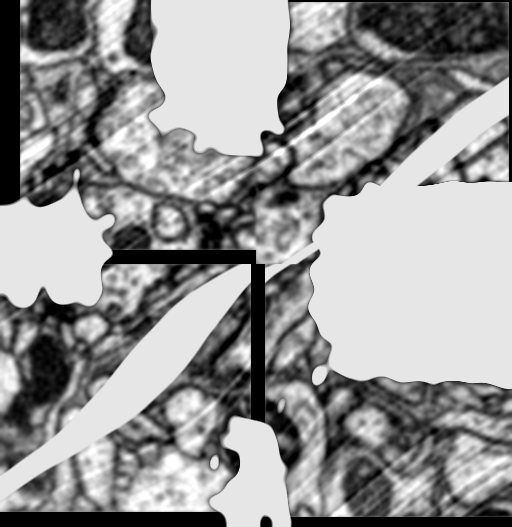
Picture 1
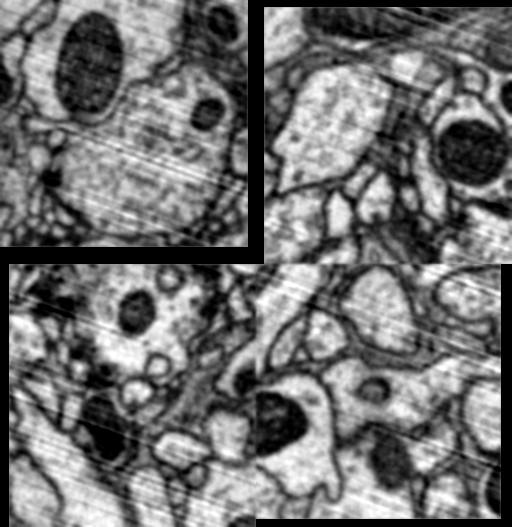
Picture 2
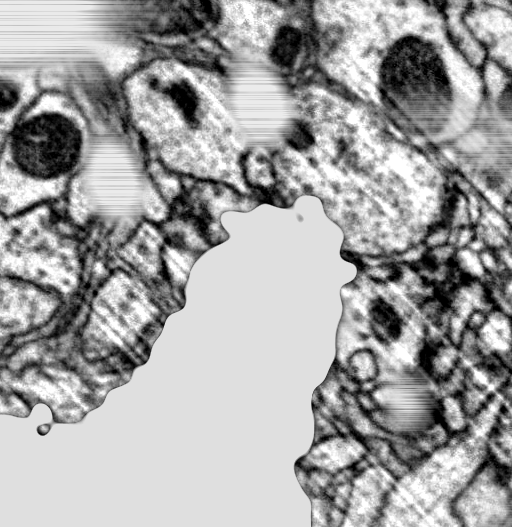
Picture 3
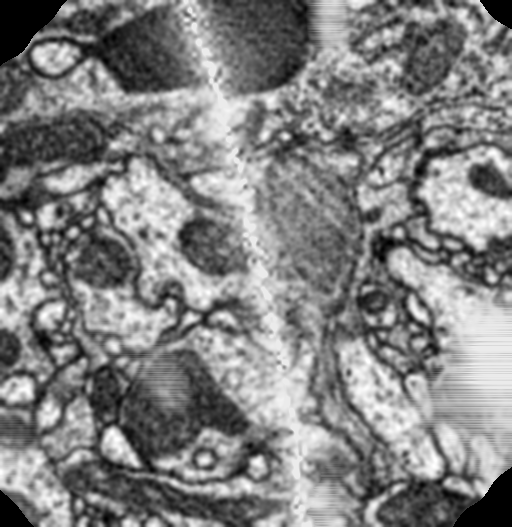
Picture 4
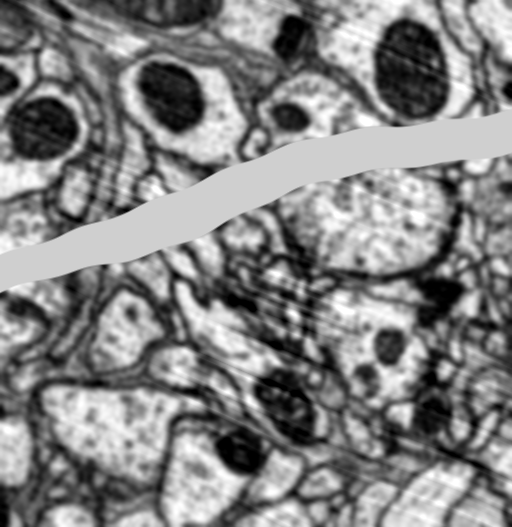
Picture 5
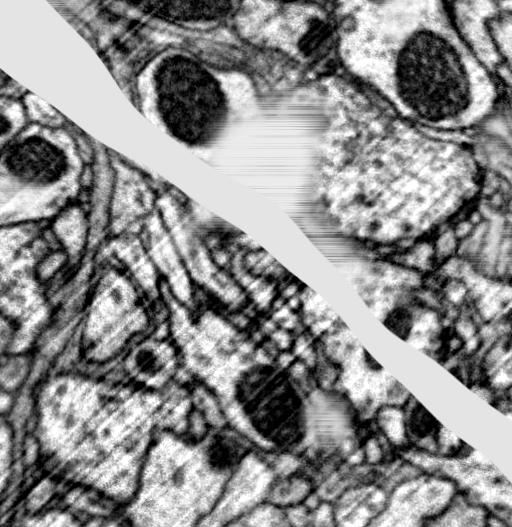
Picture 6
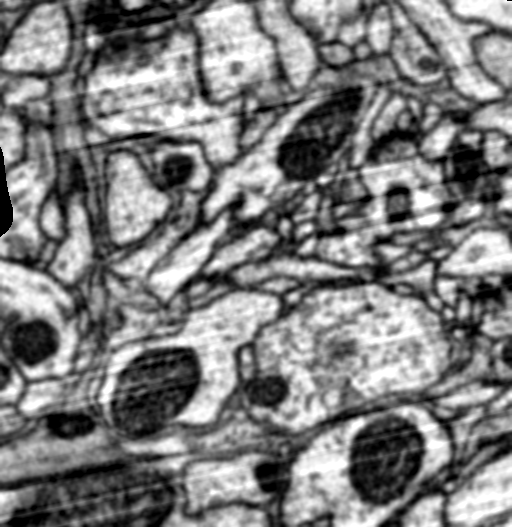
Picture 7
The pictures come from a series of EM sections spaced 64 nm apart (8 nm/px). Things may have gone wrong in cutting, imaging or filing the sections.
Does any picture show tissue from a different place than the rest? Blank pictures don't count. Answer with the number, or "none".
4

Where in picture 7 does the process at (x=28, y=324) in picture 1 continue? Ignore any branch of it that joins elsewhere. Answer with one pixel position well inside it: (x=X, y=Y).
(x=497, y=152)

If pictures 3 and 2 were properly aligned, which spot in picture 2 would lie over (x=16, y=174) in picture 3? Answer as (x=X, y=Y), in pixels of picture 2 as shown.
(x=503, y=181)

